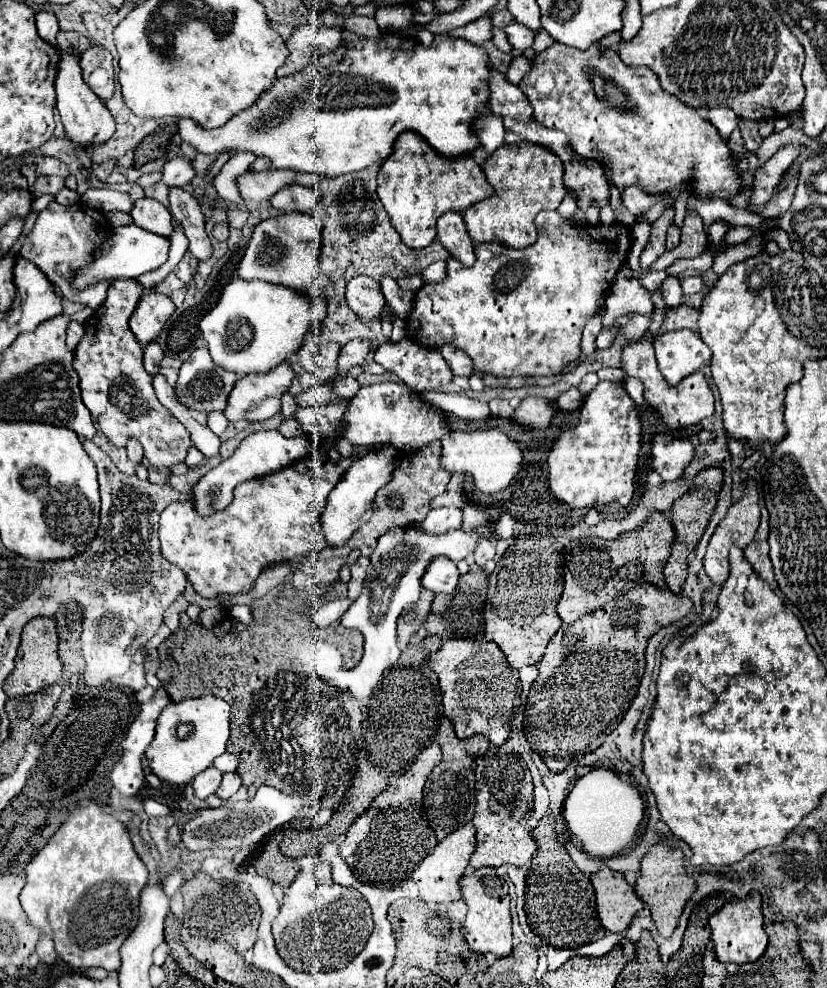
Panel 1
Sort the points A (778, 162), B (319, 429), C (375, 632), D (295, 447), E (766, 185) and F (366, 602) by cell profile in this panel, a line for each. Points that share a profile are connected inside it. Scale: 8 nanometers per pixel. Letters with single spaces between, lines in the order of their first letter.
A E
B
C F
D

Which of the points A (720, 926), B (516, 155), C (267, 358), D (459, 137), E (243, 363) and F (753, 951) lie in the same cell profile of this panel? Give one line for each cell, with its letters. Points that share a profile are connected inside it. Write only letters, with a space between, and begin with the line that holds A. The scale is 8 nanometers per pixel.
A F
B
C E
D

